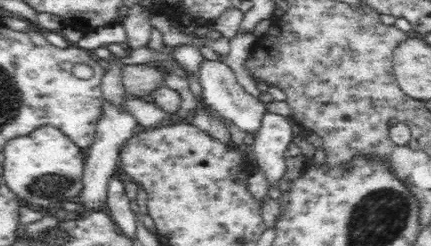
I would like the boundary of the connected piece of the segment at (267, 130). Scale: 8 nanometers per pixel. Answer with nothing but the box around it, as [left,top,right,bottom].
[254,112,293,195]

